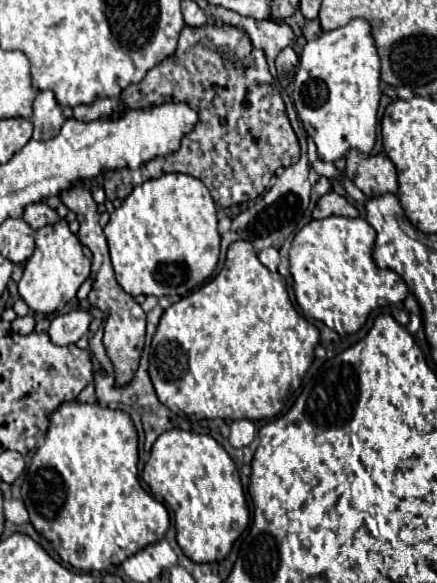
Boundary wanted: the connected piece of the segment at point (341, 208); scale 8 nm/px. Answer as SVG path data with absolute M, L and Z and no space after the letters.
M328 191L326 195L322 195L312 211L314 219L324 219L330 215L342 215L342 217L358 217L356 207L352 207L342 195Z

